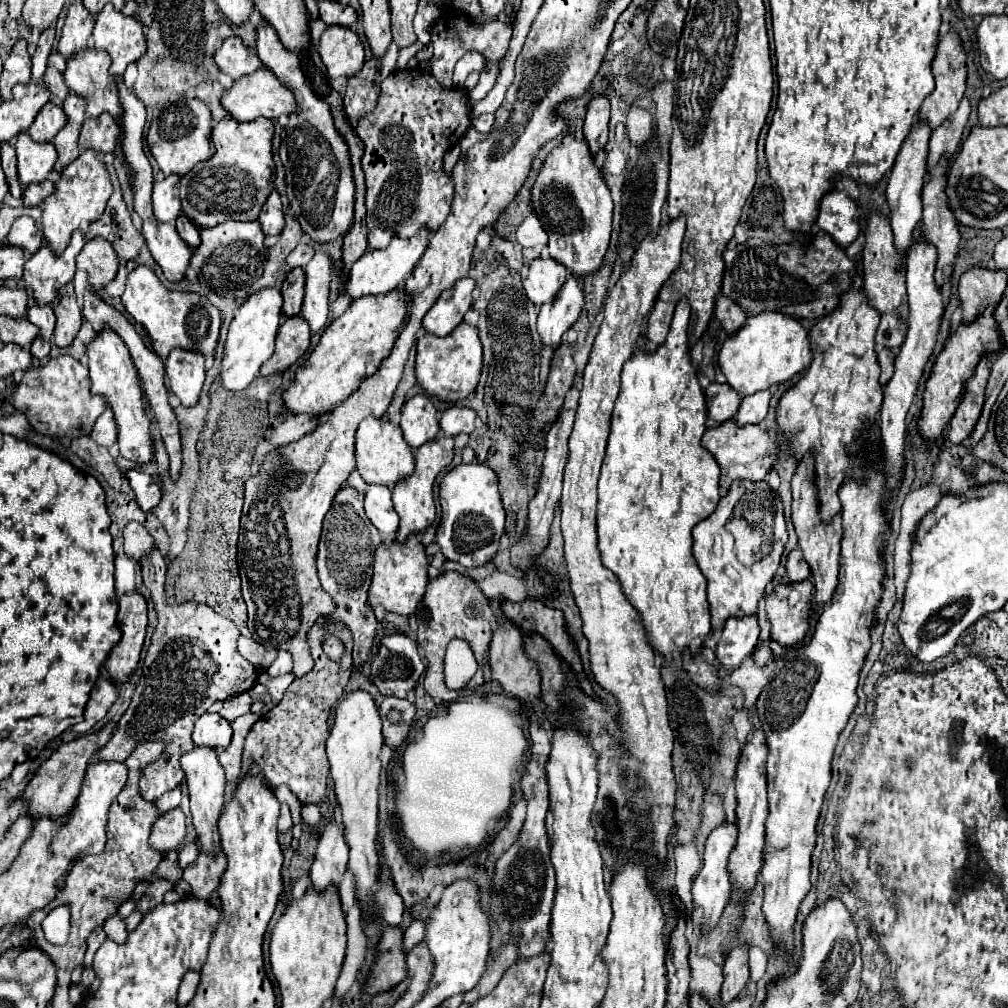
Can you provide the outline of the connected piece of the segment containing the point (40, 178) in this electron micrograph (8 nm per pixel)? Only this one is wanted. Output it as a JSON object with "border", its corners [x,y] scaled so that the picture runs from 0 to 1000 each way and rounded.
{"border":[[[26,131],[18,133],[18,177],[24,185],[32,181],[44,181],[56,161],[56,147],[52,141],[38,143]]]}

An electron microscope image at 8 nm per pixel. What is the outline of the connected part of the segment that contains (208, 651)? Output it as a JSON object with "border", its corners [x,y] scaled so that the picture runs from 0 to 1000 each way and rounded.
{"border":[[[157,546],[141,554],[141,573],[143,581],[151,589],[151,597],[157,609],[157,621],[151,629],[141,661],[141,673],[133,685],[129,702],[117,714],[111,732],[95,748],[97,754],[123,756],[129,746],[141,736],[165,736],[165,746],[153,758],[149,758],[139,772],[139,788],[143,794],[149,796],[153,796],[163,786],[175,782],[183,774],[179,750],[185,744],[192,742],[188,728],[192,724],[196,708],[202,708],[214,694],[224,694],[232,688],[248,685],[256,675],[254,663],[236,647],[234,635],[238,631],[238,625],[230,615],[218,611],[208,601],[198,597],[173,601],[165,599],[165,562],[167,560]]]}

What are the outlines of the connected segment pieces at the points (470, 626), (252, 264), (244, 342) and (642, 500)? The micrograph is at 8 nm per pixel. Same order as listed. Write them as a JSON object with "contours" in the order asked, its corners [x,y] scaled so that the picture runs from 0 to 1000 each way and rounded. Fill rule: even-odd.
{"contours":[[[[438,567],[437,571],[433,571],[425,577],[421,595],[413,605],[413,619],[415,619],[413,637],[425,655],[425,663],[423,663],[423,671],[421,671],[421,683],[433,694],[450,696],[454,692],[454,687],[446,685],[440,679],[442,641],[450,631],[460,633],[468,641],[472,655],[478,657],[478,653],[481,653],[485,644],[486,635],[488,635],[486,597],[466,571],[460,571],[456,567]]],[[[179,212],[177,218],[175,218],[175,228],[177,228],[179,236],[192,246],[192,254],[188,258],[188,266],[196,272],[196,276],[198,276],[198,280],[202,284],[206,284],[216,294],[224,294],[224,292],[234,294],[234,296],[244,296],[246,294],[248,284],[260,274],[260,268],[262,268],[262,262],[264,262],[262,230],[260,230],[258,220],[234,220],[234,218],[230,220],[230,218],[226,218],[226,220],[220,220],[220,222],[212,224],[212,226],[200,226],[200,228],[196,228],[196,224],[192,220],[188,220],[183,212]]],[[[262,286],[252,290],[236,308],[228,321],[222,351],[220,351],[220,381],[226,387],[244,385],[258,369],[258,363],[270,353],[276,323],[280,317],[280,288]]],[[[677,296],[673,300],[673,304],[671,304],[671,312],[667,315],[665,329],[663,329],[663,335],[659,337],[659,341],[655,341],[649,349],[645,349],[639,343],[641,341],[641,333],[637,331],[633,335],[633,339],[637,339],[637,343],[633,343],[629,347],[629,351],[623,355],[623,359],[619,361],[619,367],[617,367],[617,385],[615,385],[615,391],[613,391],[613,397],[611,397],[611,403],[609,403],[609,409],[607,409],[607,427],[605,427],[605,433],[603,433],[601,454],[599,454],[597,470],[595,470],[595,478],[593,478],[593,544],[595,544],[595,550],[597,550],[597,560],[601,563],[605,563],[613,571],[621,593],[635,607],[645,641],[649,641],[663,655],[667,653],[669,647],[685,645],[687,649],[690,649],[696,643],[700,629],[704,627],[704,601],[700,597],[700,573],[694,567],[694,563],[692,563],[692,560],[690,560],[690,556],[687,552],[687,524],[694,516],[702,514],[708,508],[708,504],[712,502],[714,494],[716,494],[714,492],[714,466],[712,466],[712,458],[708,458],[708,452],[694,440],[694,435],[696,435],[696,431],[700,427],[700,417],[702,417],[700,415],[700,391],[698,391],[698,387],[694,383],[692,367],[687,361],[687,353],[685,353],[685,343],[683,343],[683,312],[685,312],[685,302],[681,300],[681,296]]]]}

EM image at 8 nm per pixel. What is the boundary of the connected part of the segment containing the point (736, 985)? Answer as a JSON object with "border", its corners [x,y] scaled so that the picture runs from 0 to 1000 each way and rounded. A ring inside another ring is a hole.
{"border":[[[730,937],[718,952],[718,976],[716,976],[716,994],[724,994],[730,988],[734,988],[740,980],[740,974],[744,970],[742,960],[742,937]]]}

